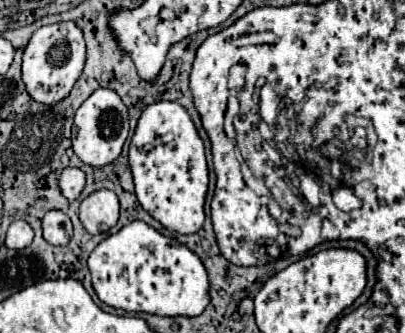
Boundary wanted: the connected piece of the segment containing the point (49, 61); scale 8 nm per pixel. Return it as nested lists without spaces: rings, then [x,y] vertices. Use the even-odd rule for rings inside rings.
[[[55,23],[47,27],[39,27],[33,37],[29,39],[25,51],[23,51],[23,83],[31,99],[43,105],[55,105],[63,101],[69,91],[73,89],[75,81],[81,77],[85,65],[85,39],[81,29],[71,23]]]

